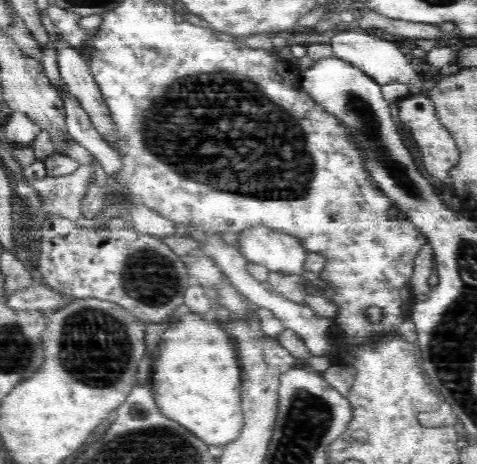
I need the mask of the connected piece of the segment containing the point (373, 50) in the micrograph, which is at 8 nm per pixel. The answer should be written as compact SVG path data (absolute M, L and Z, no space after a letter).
M342 30L342 32L335 34L329 43L332 45L334 56L360 68L380 85L398 81L408 86L410 95L425 94L427 86L432 84L429 74L423 74L412 69L405 56L405 47L397 42L390 42L388 38L382 40L382 38L374 36L374 34L370 36L364 30Z

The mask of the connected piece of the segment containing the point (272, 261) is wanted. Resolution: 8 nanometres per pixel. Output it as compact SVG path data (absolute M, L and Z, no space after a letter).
M253 226L241 230L238 234L237 244L239 251L253 264L264 265L268 270L284 274L296 274L302 276L304 261L308 251L301 242L291 234L274 230L266 226Z

